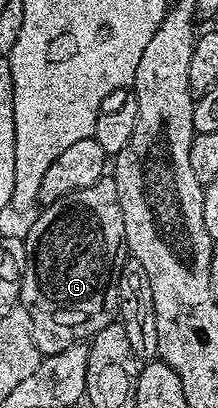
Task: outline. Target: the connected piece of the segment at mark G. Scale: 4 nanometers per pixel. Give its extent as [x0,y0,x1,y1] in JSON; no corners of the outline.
[20,176,126,356]

